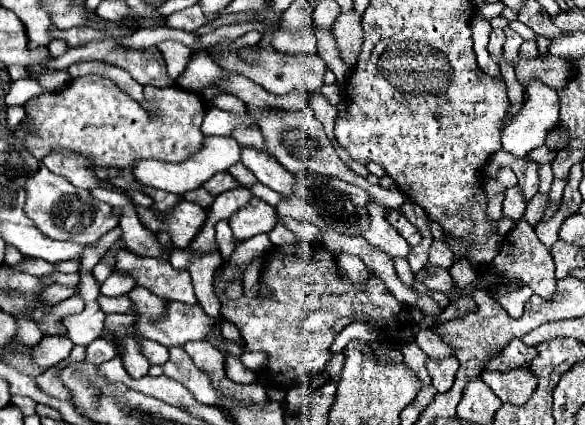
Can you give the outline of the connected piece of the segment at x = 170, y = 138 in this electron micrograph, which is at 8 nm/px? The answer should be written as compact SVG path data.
M82 76L74 78L64 90L50 92L32 98L26 104L26 110L34 120L38 120L38 136L34 156L42 160L50 150L74 150L84 156L92 170L98 168L116 168L118 174L106 178L108 184L120 190L138 190L152 198L152 210L158 214L170 214L172 208L184 198L164 190L150 190L134 184L130 180L130 164L140 158L156 158L164 162L184 162L194 156L202 144L204 134L200 124L204 120L204 102L196 92L188 92L176 86L154 88L144 86L146 98L158 106L156 116L142 112L140 104L132 100L124 90L120 90L112 80L102 76Z

